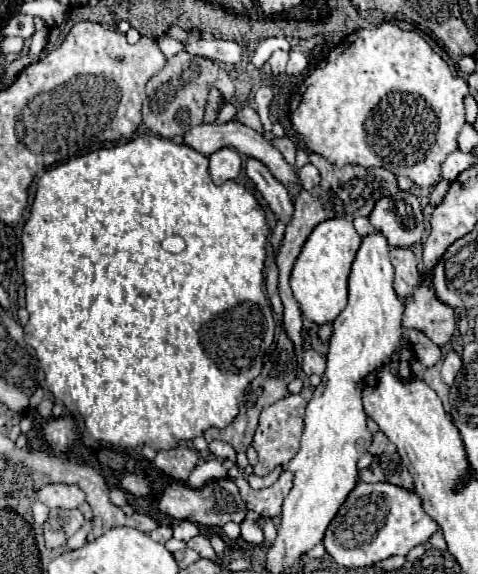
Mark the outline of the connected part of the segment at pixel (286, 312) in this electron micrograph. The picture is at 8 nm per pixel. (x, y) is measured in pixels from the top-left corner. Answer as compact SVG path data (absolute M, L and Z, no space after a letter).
M311 152L309 154L311 164L315 164L321 170L321 184L313 190L303 190L295 202L293 202L293 214L291 220L285 228L285 236L279 248L279 256L277 256L277 268L279 268L279 296L283 302L283 328L287 332L287 336L291 338L291 342L295 344L295 348L303 346L303 318L301 318L301 310L299 304L295 302L291 288L289 288L289 276L293 270L293 264L299 256L299 252L303 250L303 244L307 242L307 236L311 234L311 228L315 228L315 224L321 224L323 220L329 218L345 218L345 220L355 220L357 216L369 216L373 210L373 204L383 198L383 196L391 196L395 194L397 182L395 176L385 170L385 168L361 168L361 166L333 166L327 160L323 160L323 156Z

